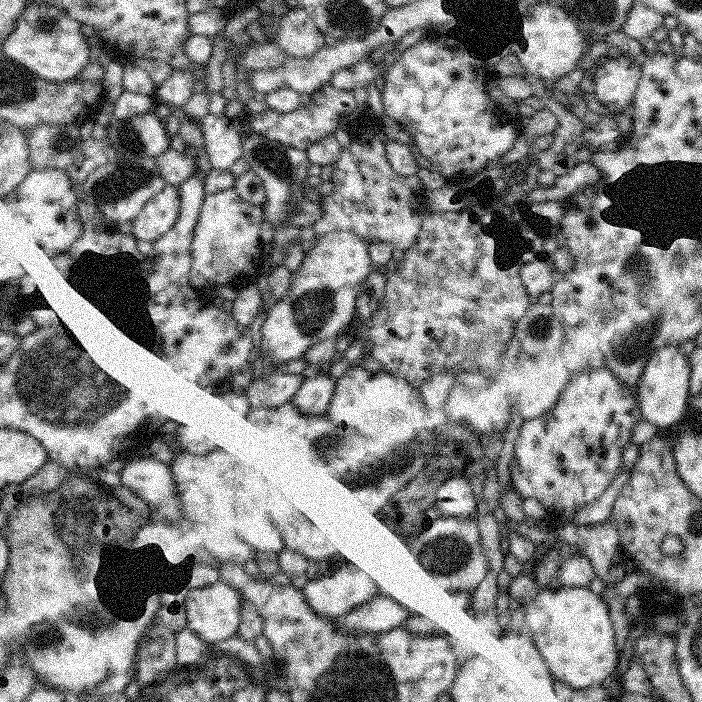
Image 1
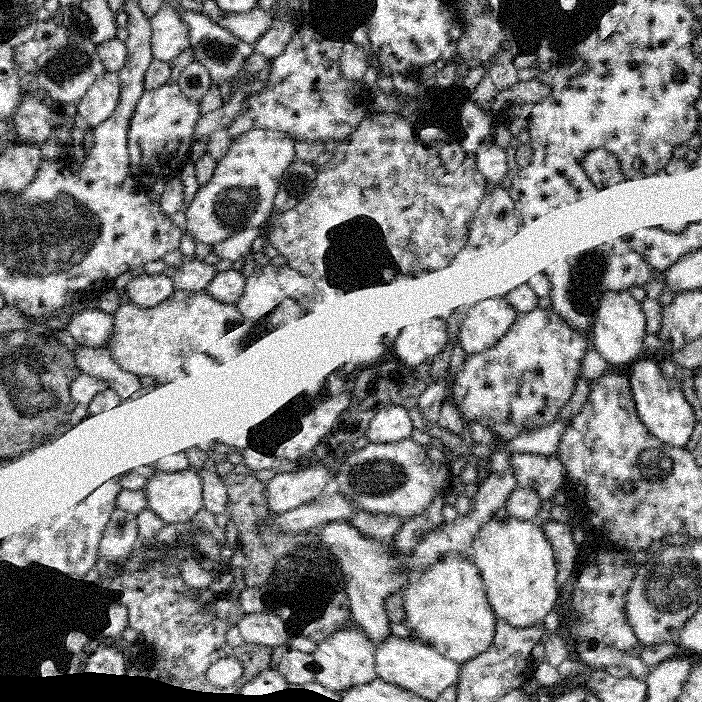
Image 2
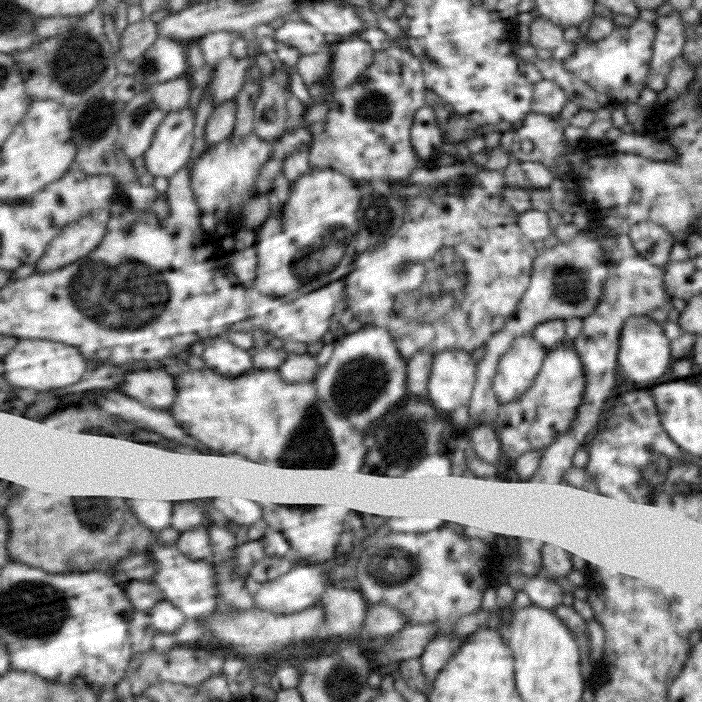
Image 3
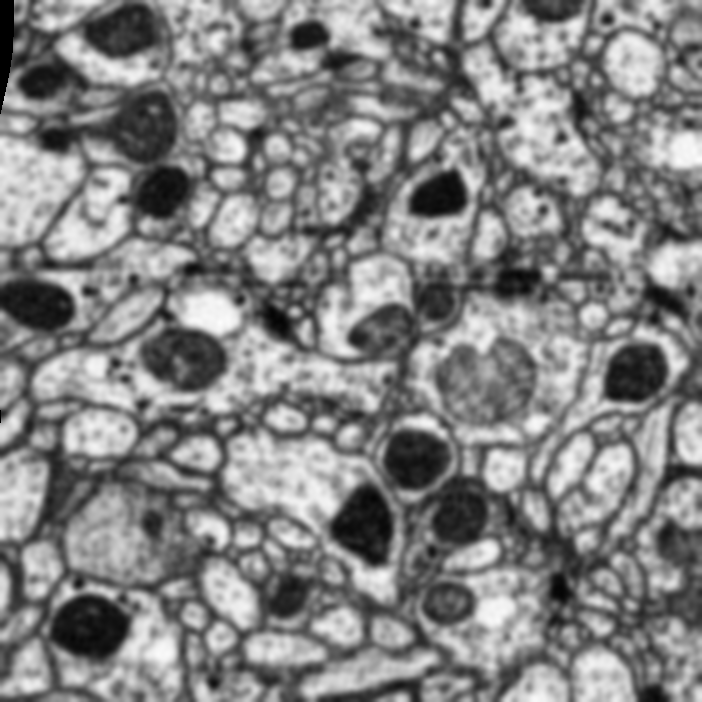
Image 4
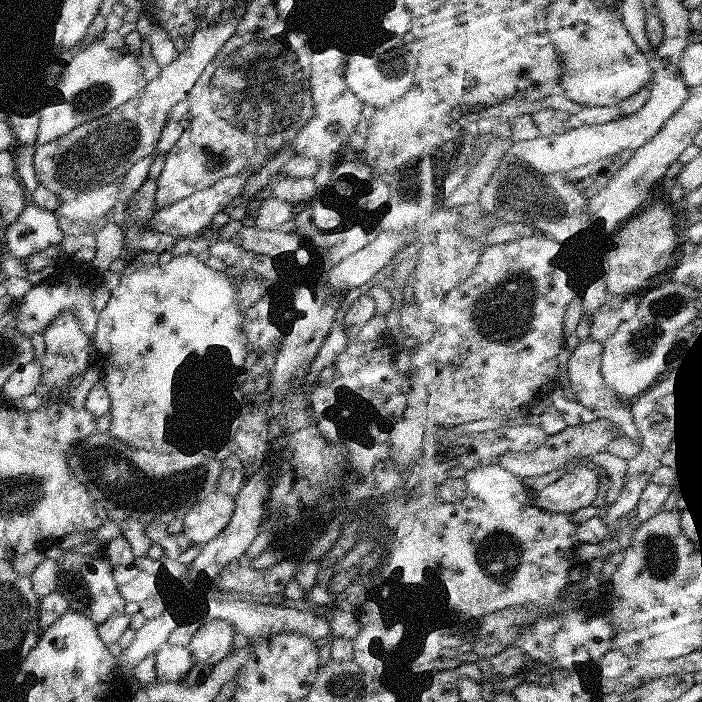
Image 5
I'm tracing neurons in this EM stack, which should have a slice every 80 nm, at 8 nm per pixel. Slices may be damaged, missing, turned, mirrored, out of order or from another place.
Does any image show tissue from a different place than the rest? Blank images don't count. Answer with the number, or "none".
5

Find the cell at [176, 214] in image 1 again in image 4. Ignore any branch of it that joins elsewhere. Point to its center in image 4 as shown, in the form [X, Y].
[239, 216]

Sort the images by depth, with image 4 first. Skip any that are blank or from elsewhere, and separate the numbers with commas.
4, 3, 2, 1

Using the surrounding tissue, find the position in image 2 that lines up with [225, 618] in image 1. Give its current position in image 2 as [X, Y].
[194, 504]

